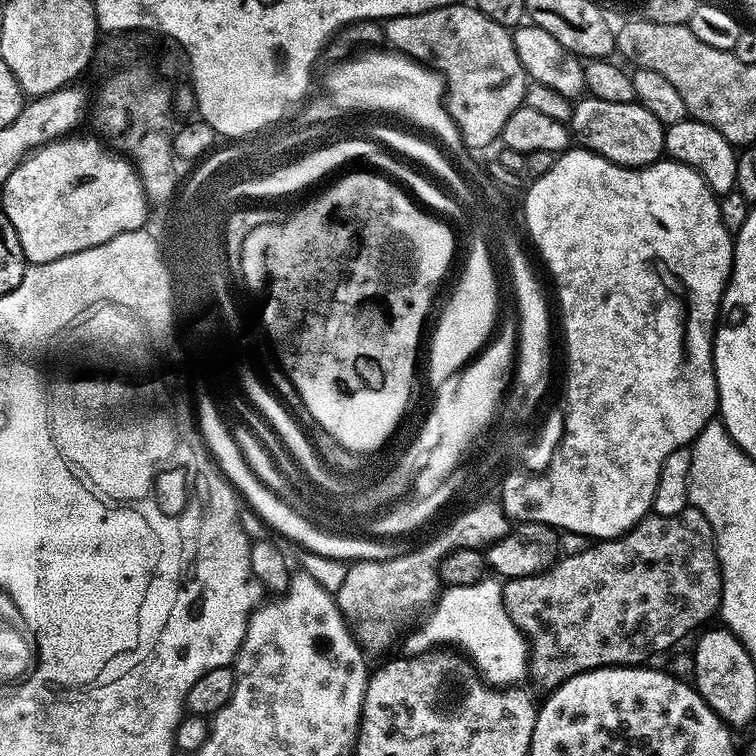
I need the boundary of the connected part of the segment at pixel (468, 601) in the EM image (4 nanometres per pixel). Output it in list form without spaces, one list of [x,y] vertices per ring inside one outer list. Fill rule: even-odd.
[[[485,578],[471,588],[445,587],[426,618],[432,622],[426,628],[428,637],[434,639],[438,646],[446,640],[457,640],[467,659],[473,662],[484,660],[482,675],[489,684],[512,686],[517,683],[516,676],[525,675],[526,640],[517,633],[514,622],[506,614],[504,589],[499,579]]]

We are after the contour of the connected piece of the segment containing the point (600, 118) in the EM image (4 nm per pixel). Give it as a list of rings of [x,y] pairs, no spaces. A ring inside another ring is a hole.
[[[585,95],[575,101],[570,136],[579,147],[598,154],[624,168],[647,168],[665,155],[665,125],[635,102],[602,102],[602,98]]]

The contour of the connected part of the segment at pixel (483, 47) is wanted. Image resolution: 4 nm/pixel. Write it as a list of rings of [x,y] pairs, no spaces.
[[[460,2],[418,14],[391,16],[383,21],[383,28],[384,40],[392,43],[389,45],[395,51],[410,56],[425,66],[431,66],[440,73],[446,89],[448,113],[456,124],[459,139],[464,140],[468,149],[488,148],[500,140],[510,114],[514,114],[514,110],[518,110],[524,104],[524,92],[530,83],[522,62],[518,62],[518,54],[514,50],[509,29],[498,26],[498,22],[486,18],[486,14],[479,12],[471,3]]]

